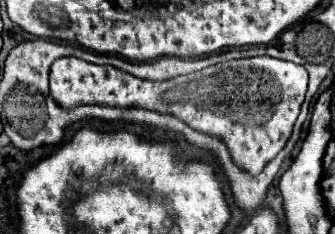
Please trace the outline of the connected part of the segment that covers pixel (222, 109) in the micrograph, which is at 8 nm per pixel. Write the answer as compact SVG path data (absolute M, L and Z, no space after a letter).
M268 56L222 62L216 66L208 66L202 72L184 74L180 78L166 80L166 82L140 80L114 66L98 66L78 58L60 58L50 68L50 98L60 108L72 110L84 104L98 104L98 106L110 106L110 108L144 108L144 110L176 116L178 120L184 120L190 128L218 138L228 148L236 166L240 166L244 172L252 176L260 174L264 166L286 146L288 138L292 136L294 122L300 114L306 86L308 86L308 72L304 70L304 66L296 62L268 58Z

